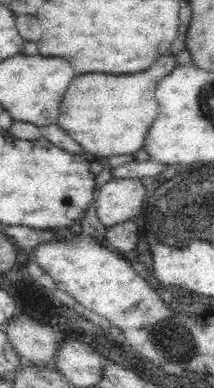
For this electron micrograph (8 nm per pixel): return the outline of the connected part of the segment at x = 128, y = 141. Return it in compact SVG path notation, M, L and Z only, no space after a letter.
M176 53L162 55L150 69L136 75L90 73L72 79L60 105L58 125L94 157L133 154L144 147L144 139L159 109L154 97L157 83L176 67Z

